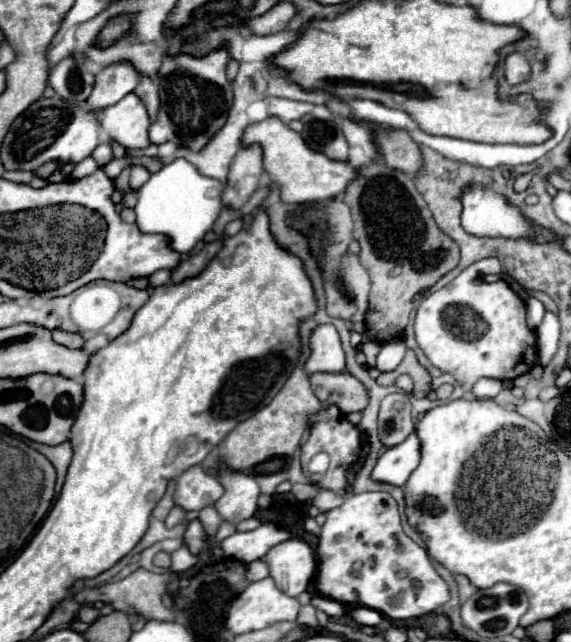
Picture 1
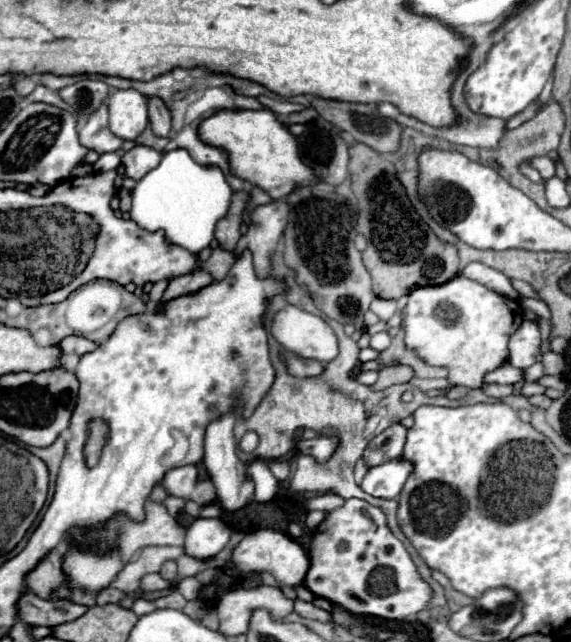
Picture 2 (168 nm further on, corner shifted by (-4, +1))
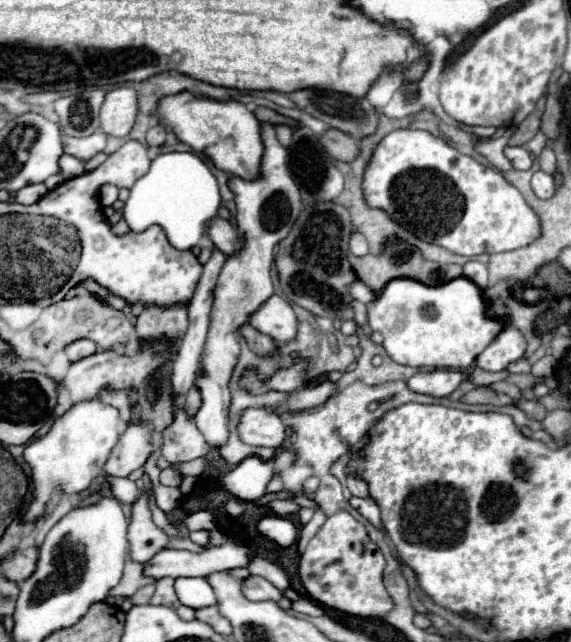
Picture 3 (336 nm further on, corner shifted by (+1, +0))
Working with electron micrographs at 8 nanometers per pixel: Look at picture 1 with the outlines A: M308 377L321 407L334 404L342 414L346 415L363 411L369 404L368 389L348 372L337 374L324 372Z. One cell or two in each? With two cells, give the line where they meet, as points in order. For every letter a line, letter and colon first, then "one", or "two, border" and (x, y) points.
A: one

